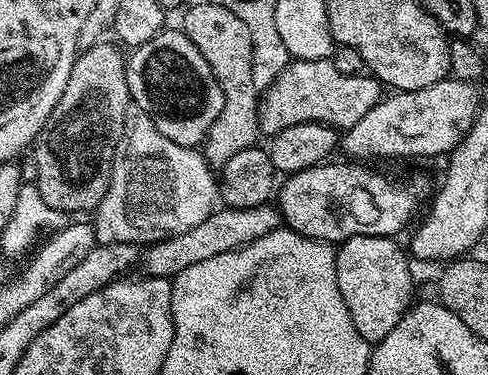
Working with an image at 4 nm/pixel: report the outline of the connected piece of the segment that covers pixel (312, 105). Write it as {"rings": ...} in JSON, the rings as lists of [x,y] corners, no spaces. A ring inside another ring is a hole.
{"rings":[[[293,59],[289,66],[279,73],[279,77],[270,85],[259,99],[259,131],[262,136],[272,137],[278,135],[283,129],[291,125],[303,125],[304,123],[323,123],[327,127],[348,129],[360,121],[371,109],[382,102],[383,87],[376,78],[364,79],[361,75],[344,75],[339,68],[329,59],[319,61],[303,61]]]}

